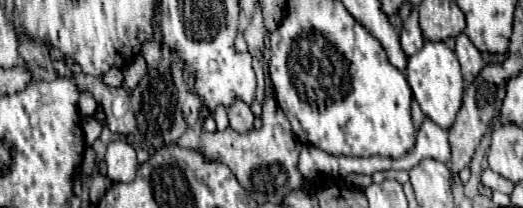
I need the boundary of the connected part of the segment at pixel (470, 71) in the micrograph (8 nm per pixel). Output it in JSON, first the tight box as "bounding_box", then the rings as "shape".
{"bounding_box":[455,34,485,86],"shape":[[[461,34],[461,36],[457,38],[455,54],[457,54],[457,58],[459,58],[465,84],[469,86],[469,84],[475,80],[475,76],[485,68],[483,56],[481,56],[481,52],[473,46],[473,42],[471,42],[465,34]]]}

